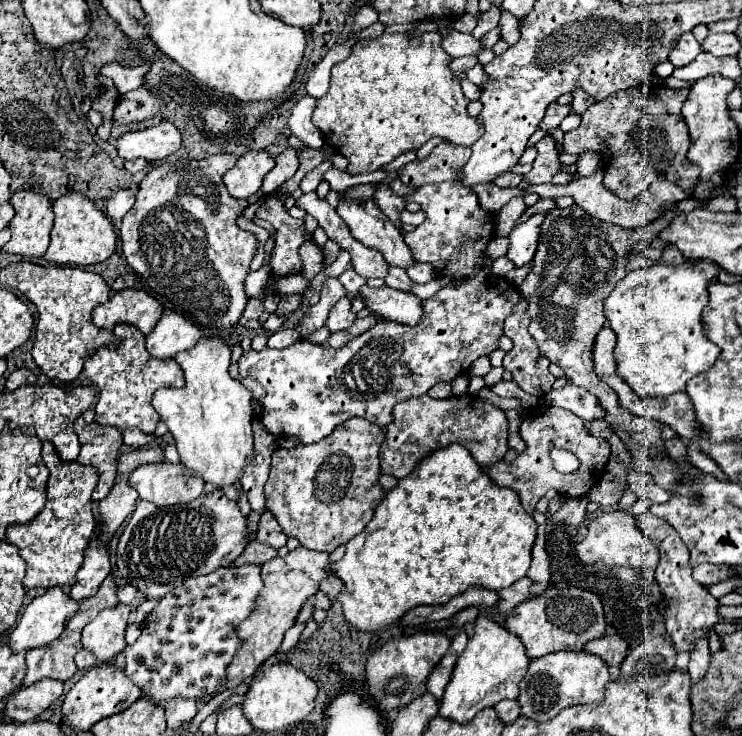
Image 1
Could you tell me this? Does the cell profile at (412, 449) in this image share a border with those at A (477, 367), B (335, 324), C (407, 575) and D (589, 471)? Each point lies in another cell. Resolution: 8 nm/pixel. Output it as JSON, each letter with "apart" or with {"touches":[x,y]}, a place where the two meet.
{"A":"apart","B":"apart","C":{"touches":[440,448]},"D":{"touches":[491,464]}}

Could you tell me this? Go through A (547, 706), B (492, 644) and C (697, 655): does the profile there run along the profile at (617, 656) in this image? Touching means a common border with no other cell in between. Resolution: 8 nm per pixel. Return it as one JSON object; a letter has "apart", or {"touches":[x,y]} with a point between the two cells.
{"A":{"touches":[597,656]},"B":"apart","C":"apart"}

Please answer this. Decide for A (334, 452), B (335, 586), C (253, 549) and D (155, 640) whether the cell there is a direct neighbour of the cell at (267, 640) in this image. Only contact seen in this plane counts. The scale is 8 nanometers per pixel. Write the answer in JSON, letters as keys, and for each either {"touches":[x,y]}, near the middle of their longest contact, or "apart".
{"A":{"touches":[313,549]},"B":{"touches":[324,576]},"C":{"touches":[269,560]},"D":{"touches":[238,624]}}

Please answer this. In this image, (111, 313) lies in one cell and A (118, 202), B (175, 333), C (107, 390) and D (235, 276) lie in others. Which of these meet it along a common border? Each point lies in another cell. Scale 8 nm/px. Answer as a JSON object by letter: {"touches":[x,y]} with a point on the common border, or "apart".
{"A":"apart","B":{"touches":[155,323]},"C":{"touches":[132,325]},"D":{"touches":[158,301]}}

